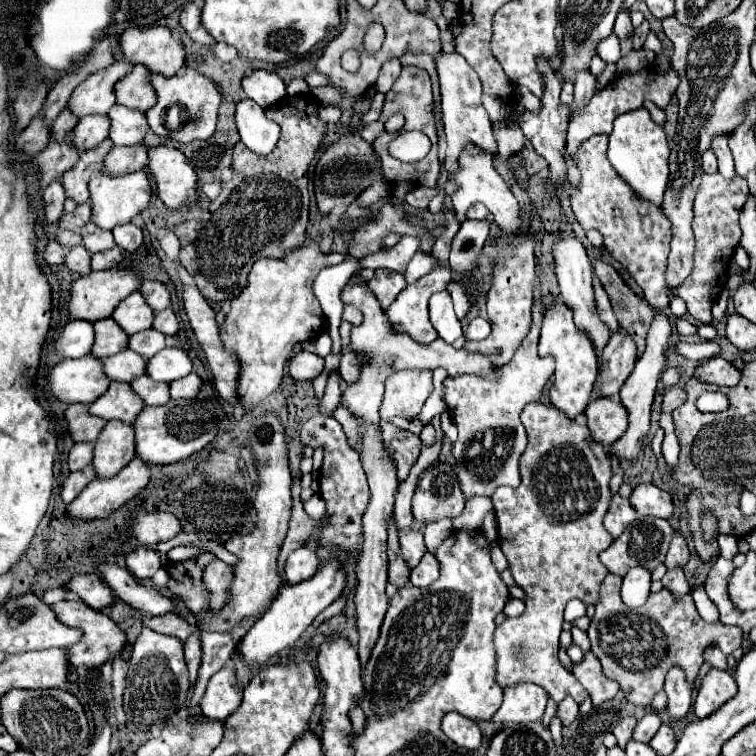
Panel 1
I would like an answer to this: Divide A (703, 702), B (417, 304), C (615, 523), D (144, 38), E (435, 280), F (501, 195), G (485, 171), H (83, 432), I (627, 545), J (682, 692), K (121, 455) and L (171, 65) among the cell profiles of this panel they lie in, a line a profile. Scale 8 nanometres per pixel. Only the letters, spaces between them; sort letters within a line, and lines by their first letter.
A
B E
C
D L
F G
H
I
J
K

